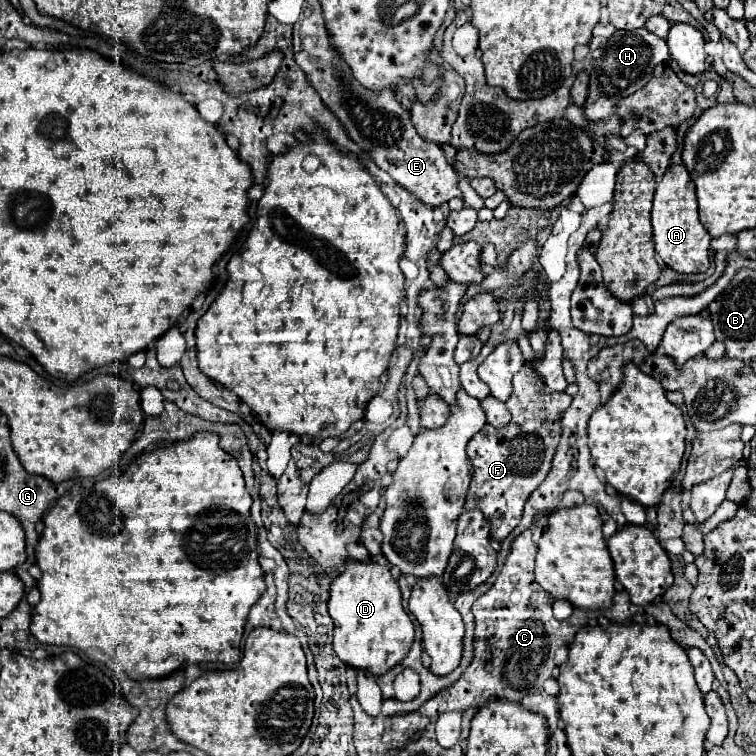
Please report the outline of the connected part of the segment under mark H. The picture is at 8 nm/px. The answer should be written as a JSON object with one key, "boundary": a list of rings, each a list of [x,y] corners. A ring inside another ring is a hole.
{"boundary":[[[647,28],[639,30],[617,30],[605,44],[599,58],[595,58],[595,66],[591,70],[591,82],[589,82],[589,96],[585,102],[585,116],[589,122],[605,120],[617,100],[641,90],[649,76],[653,74],[653,68],[661,62],[669,60],[669,48],[667,42],[659,36],[651,34]]]}

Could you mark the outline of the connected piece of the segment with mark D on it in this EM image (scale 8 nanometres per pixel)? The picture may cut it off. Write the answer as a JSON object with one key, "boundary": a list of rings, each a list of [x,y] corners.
{"boundary":[[[349,560],[345,564],[345,572],[339,574],[333,584],[331,584],[331,598],[329,598],[329,614],[333,618],[335,624],[335,632],[333,632],[333,650],[335,654],[351,668],[355,670],[365,670],[371,676],[383,676],[387,674],[391,668],[395,668],[397,664],[401,664],[405,660],[405,656],[411,650],[413,644],[413,636],[415,636],[415,628],[413,622],[409,620],[409,616],[405,614],[403,606],[401,606],[401,592],[397,582],[391,578],[389,570],[385,566],[381,566],[379,562],[355,562]]]}

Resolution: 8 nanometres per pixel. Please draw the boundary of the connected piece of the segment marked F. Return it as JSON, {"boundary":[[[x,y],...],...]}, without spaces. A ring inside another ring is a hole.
{"boundary":[[[531,362],[513,378],[513,396],[505,402],[513,420],[505,428],[485,426],[467,444],[467,454],[473,464],[473,480],[467,492],[465,510],[481,510],[491,526],[491,538],[503,542],[519,524],[523,506],[531,492],[545,480],[551,470],[551,458],[561,438],[559,420],[571,404],[565,392],[551,392],[533,370]]]}

